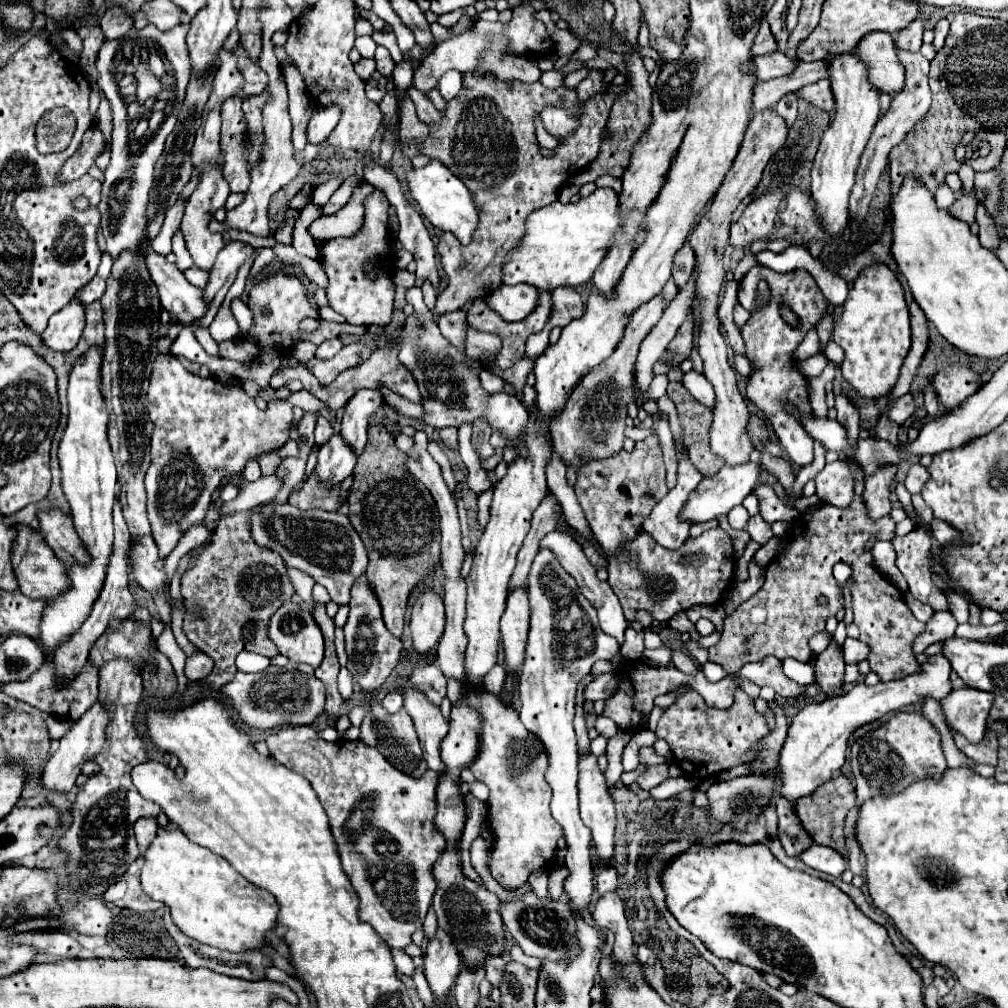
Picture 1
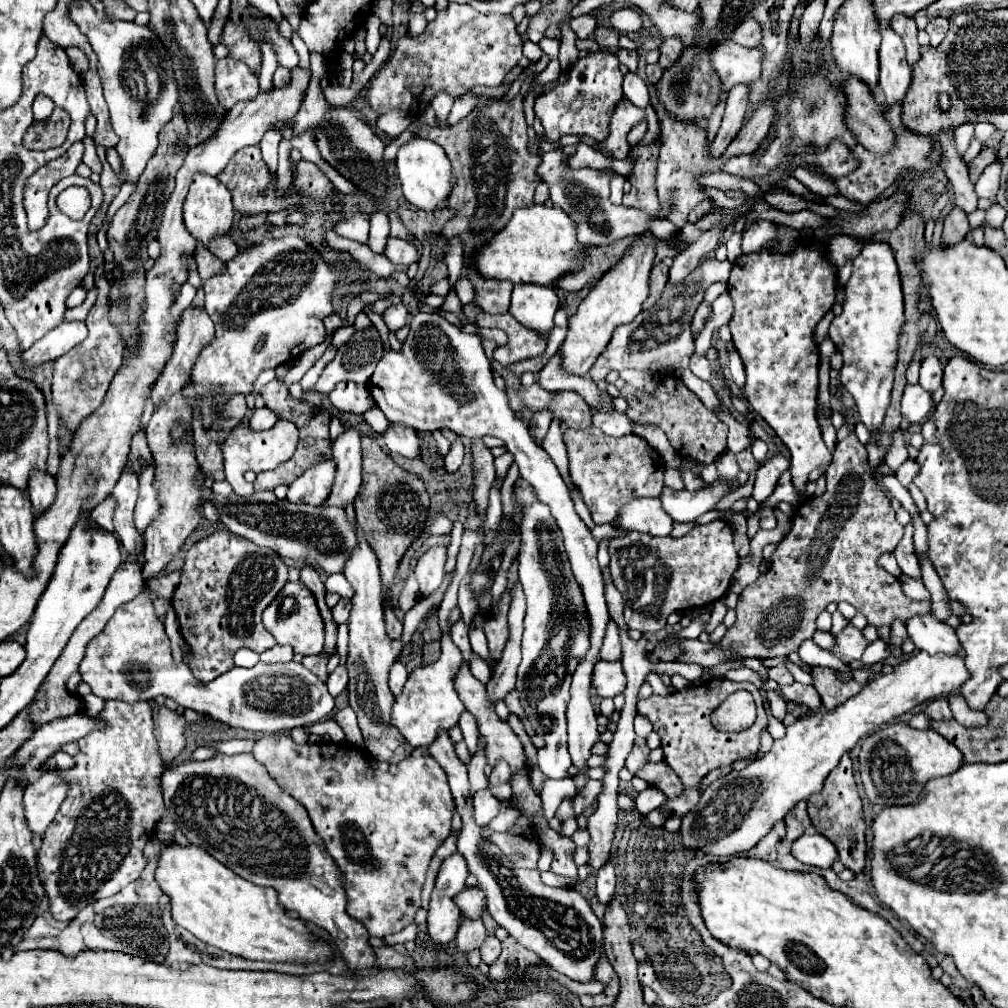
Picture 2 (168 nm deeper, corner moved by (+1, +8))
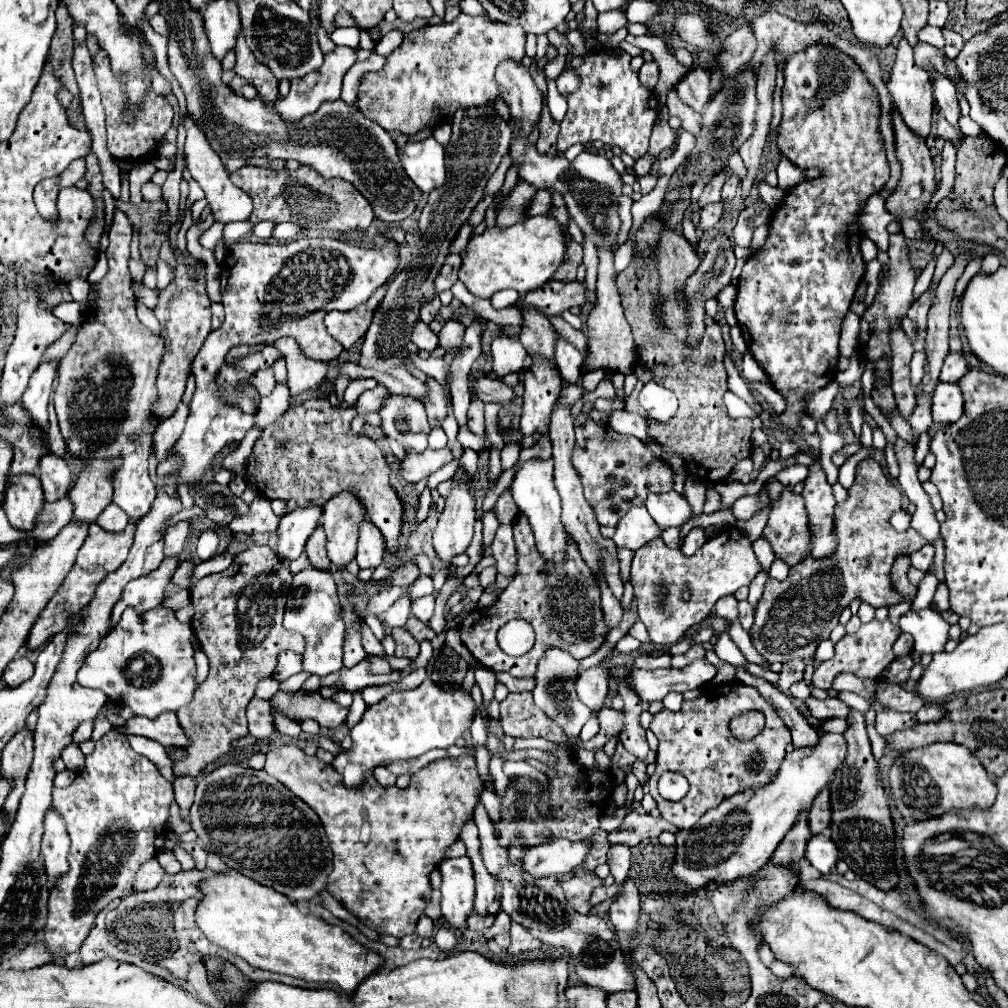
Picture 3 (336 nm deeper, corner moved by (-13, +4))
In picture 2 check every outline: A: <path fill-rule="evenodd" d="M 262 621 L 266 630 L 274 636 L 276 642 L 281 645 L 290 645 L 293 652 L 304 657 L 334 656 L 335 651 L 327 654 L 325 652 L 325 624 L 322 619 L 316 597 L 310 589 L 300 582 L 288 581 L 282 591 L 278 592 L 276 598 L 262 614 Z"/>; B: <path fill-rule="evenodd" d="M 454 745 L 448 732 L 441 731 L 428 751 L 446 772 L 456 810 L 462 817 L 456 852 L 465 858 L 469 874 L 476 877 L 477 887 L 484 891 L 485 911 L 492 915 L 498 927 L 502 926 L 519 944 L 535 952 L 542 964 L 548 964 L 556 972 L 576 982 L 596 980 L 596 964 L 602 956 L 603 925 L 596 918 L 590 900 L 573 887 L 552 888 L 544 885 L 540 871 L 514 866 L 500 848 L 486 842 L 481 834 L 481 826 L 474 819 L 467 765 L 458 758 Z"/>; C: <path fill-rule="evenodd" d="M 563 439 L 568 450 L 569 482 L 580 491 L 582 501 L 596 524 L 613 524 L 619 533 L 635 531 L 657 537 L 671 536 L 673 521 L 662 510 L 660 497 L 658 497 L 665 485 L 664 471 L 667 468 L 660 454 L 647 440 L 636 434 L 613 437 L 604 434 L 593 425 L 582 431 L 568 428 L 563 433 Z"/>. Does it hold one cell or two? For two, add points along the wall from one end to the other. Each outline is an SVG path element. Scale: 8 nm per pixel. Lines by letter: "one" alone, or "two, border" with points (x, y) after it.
A: one
B: one
C: two, border (657, 496), (635, 497), (619, 508), (617, 516), (612, 523)

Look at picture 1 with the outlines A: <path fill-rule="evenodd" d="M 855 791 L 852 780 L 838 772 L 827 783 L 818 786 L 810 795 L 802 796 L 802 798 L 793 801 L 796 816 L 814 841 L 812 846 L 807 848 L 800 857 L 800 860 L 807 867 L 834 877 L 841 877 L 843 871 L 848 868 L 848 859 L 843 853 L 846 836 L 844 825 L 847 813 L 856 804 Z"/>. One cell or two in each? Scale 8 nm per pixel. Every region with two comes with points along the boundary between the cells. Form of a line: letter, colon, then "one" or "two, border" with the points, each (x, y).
A: two, border (814, 843), (827, 845), (843, 854)

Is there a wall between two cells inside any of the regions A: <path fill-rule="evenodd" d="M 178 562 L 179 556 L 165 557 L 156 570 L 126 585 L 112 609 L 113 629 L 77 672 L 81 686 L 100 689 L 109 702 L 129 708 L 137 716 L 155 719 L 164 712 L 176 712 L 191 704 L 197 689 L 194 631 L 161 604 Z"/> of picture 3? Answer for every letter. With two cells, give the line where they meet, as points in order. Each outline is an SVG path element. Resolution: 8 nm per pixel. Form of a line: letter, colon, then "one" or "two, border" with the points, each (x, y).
A: two, border (160, 604), (140, 612), (132, 606), (127, 606), (114, 626)

